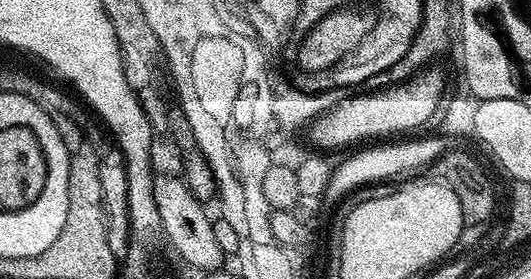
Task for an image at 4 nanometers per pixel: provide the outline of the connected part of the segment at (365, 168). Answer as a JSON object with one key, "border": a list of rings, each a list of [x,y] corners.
{"border":[[[425,135],[423,139],[403,139],[401,143],[379,143],[379,145],[369,145],[356,150],[351,157],[338,163],[332,170],[328,187],[324,191],[324,198],[329,199],[332,203],[337,203],[355,189],[364,187],[367,184],[375,182],[384,182],[386,180],[397,179],[406,176],[405,173],[415,171],[421,167],[428,168],[438,157],[443,154],[443,148],[448,146],[450,136],[443,135]]]}

